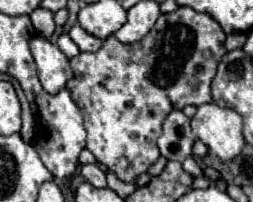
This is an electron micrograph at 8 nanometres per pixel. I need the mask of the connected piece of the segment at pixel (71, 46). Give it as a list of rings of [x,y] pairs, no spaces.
[[[63,33],[59,39],[57,39],[57,47],[71,59],[71,57],[75,57],[75,55],[79,55],[79,47],[71,41],[71,37],[67,35],[67,33]]]

